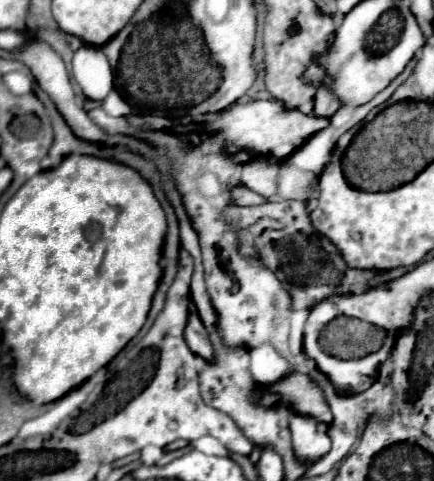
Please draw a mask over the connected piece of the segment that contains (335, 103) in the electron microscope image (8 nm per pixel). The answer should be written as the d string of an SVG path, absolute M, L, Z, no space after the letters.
M319 87L317 95L315 95L315 115L323 115L323 117L331 117L337 109L341 107L339 99L335 99L335 95L331 95L331 87Z

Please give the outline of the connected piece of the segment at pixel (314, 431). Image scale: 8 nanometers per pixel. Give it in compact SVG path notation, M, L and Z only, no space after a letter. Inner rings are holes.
M289 407L289 421L291 421L291 435L293 447L299 461L313 463L323 457L331 449L331 439L327 435L325 423L315 423L315 419L303 419L303 415L295 415Z

